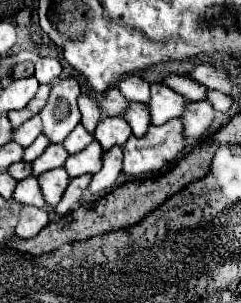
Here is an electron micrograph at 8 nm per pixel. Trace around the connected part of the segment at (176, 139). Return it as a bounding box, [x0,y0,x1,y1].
[123,118,189,176]

